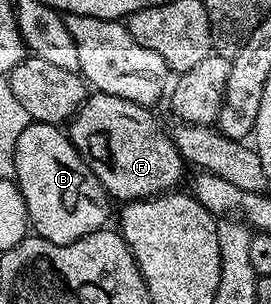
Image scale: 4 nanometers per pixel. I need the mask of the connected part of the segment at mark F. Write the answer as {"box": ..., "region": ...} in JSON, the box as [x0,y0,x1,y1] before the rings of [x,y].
{"box":[67,91,186,201],"region":[[[93,91],[67,125],[72,145],[113,201],[147,200],[181,187],[186,162],[171,135],[160,129],[152,112],[155,111],[143,104]]]}

